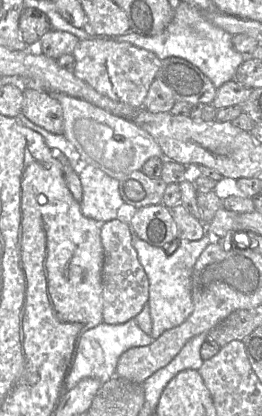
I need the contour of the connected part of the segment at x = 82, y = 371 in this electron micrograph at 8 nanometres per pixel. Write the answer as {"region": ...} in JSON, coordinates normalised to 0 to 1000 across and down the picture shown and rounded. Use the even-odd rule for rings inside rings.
{"region":[[[515,767],[462,779],[401,774],[324,796],[294,827],[286,856],[244,916],[244,940],[282,930],[321,909],[355,906],[405,918],[443,904],[454,858],[504,834],[557,832],[584,822],[576,805],[546,798]]]}

